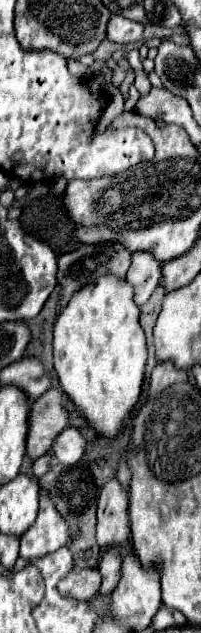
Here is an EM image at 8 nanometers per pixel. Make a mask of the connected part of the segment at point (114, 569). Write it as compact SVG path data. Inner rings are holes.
M108 550L100 564L98 564L98 570L102 574L102 584L100 584L100 594L102 596L108 596L108 592L114 590L114 584L116 580L120 578L120 552L118 550Z

